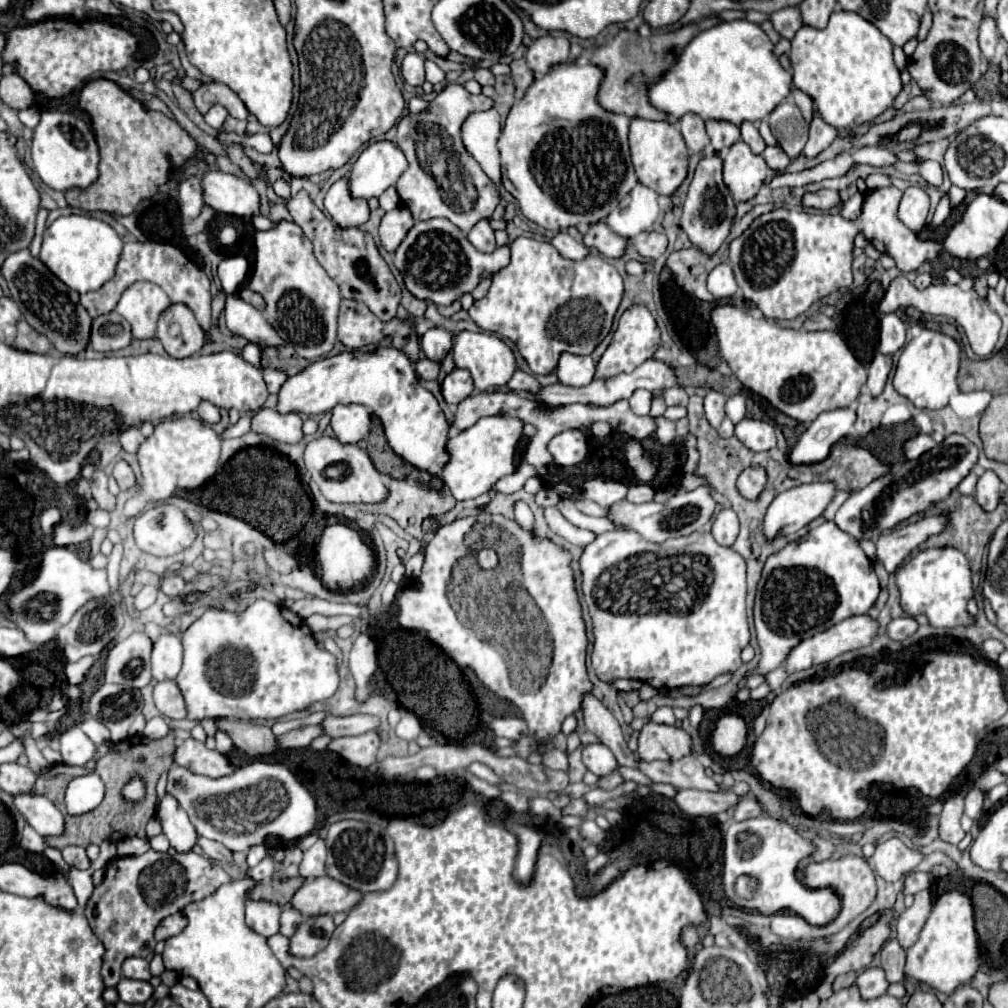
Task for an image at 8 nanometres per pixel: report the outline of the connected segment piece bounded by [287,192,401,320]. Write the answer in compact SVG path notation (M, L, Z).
M299 192L295 198L287 200L287 208L295 220L295 224L301 226L303 234L313 242L313 252L319 264L327 270L327 274L337 282L341 288L341 296L349 300L359 300L369 306L369 310L381 318L391 320L397 312L399 300L401 300L401 288L391 274L387 262L379 254L375 240L369 232L363 232L359 228L341 228L331 218L321 212L307 196L307 192Z

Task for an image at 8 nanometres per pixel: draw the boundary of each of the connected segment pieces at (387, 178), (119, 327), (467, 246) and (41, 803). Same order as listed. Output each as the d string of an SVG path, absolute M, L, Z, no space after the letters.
M381 140L369 144L349 174L353 198L381 196L389 186L397 184L407 166L405 154L393 142Z
M115 310L93 318L89 332L89 346L97 352L119 350L131 342L131 326Z
M431 218L413 224L405 240L399 244L393 264L401 272L407 290L415 298L449 306L455 300L459 300L463 294L473 292L483 278L495 276L501 268L509 264L509 260L511 260L509 246L501 246L491 254L479 252L467 240L463 230L459 230L453 222L449 222L447 218Z
M23 794L15 796L15 806L41 836L61 836L65 832L65 818L49 798Z

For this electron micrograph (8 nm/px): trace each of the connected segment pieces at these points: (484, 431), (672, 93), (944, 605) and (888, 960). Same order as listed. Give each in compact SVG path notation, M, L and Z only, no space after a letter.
M481 418L475 426L459 432L449 440L451 460L443 468L443 482L455 500L477 498L507 474L515 472L513 452L523 436L525 422L519 418Z
M733 20L697 34L673 70L649 90L649 100L673 118L693 112L705 120L727 120L739 126L743 120L763 120L789 96L789 90L791 74L779 64L775 44L761 26L749 20Z
M955 548L919 550L897 570L897 586L901 592L901 606L907 616L923 614L929 618L929 624L937 628L975 624L975 616L967 612L967 602L973 596L969 562L965 554Z
M897 940L885 942L881 948L881 966L887 974L889 982L903 982L905 978L905 950L899 946Z

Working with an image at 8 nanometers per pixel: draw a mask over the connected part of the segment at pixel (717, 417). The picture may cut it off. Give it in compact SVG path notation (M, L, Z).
M709 390L705 396L705 416L713 428L719 428L725 418L725 396L717 390Z

